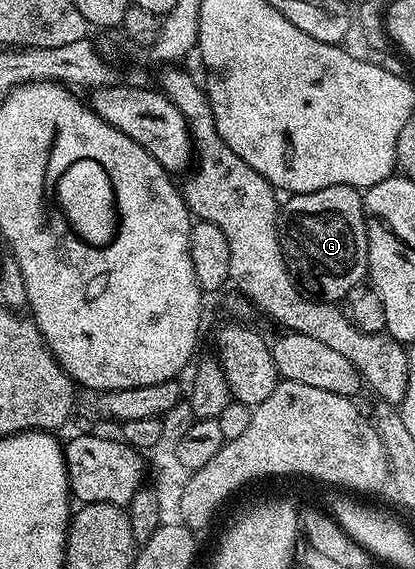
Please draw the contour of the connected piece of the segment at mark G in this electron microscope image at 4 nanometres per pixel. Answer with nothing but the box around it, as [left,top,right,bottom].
[279,185,369,303]

